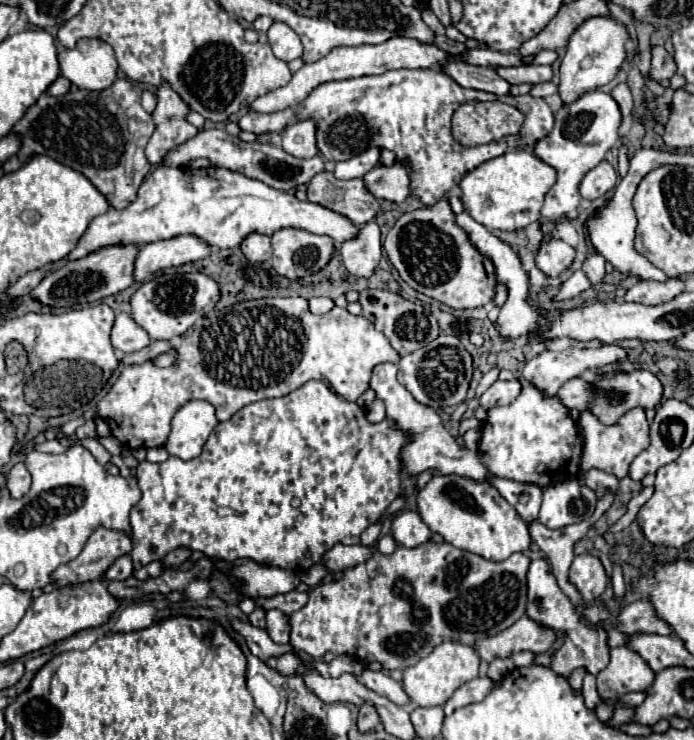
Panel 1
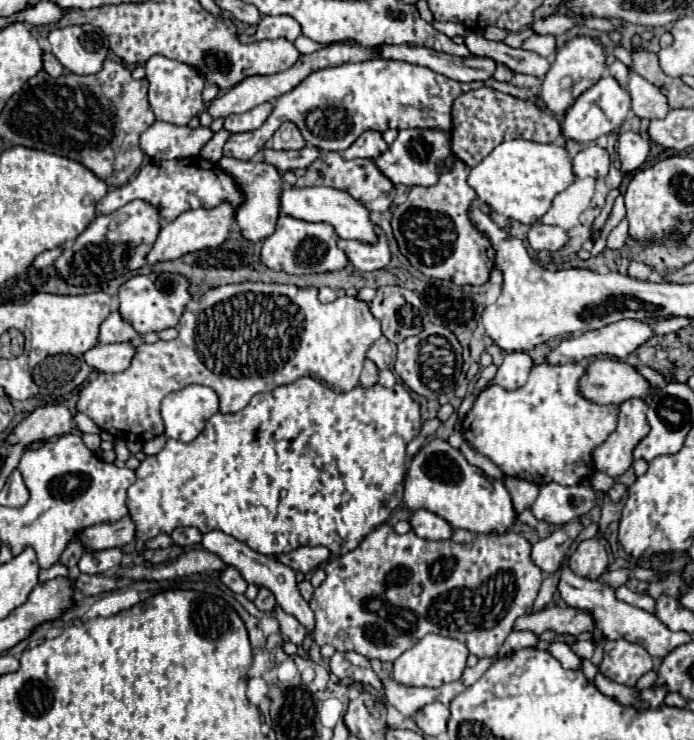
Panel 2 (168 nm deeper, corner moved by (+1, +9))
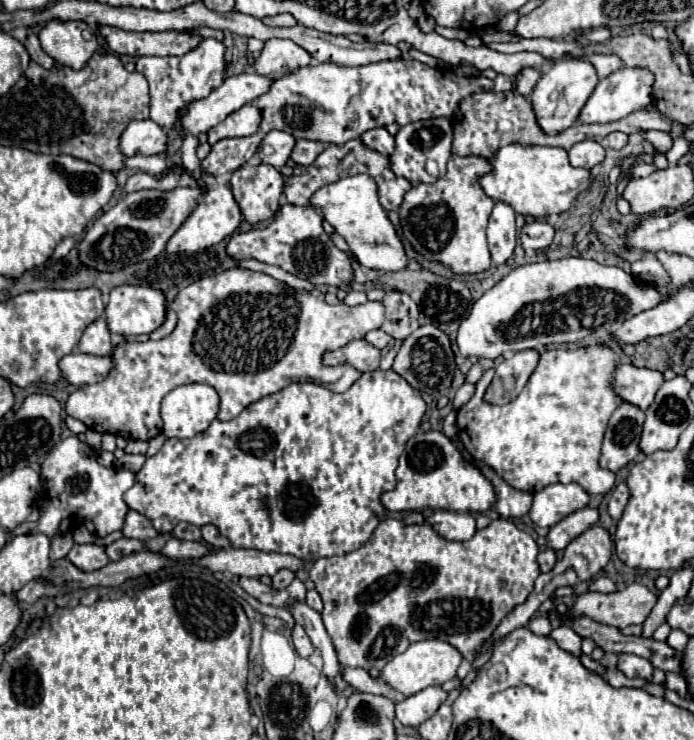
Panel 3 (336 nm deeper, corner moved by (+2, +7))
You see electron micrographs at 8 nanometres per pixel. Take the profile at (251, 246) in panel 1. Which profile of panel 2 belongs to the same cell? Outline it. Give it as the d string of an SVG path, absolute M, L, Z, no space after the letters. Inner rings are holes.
M223 157L217 165L223 171L229 171L229 175L233 175L233 179L237 179L237 183L241 183L241 191L245 191L245 195L249 195L249 199L245 199L245 203L237 209L237 215L235 215L241 235L251 243L259 243L259 241L271 237L275 231L277 217L279 217L279 193L281 193L279 171L275 167L269 167L267 163L241 161L241 159L233 159L233 157Z

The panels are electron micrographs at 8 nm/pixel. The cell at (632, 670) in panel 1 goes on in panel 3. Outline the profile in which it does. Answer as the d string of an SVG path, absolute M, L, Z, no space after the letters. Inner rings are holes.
M620 653L618 655L618 669L628 677L628 679L634 679L634 677L640 677L640 679L652 679L652 663L648 659L642 659L638 655L628 655L628 653Z

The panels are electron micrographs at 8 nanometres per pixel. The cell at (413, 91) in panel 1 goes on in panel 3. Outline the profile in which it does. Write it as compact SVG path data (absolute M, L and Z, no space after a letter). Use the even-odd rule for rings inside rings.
M400 57L360 67L344 67L336 63L318 63L300 67L272 81L270 89L256 99L262 123L254 135L240 139L224 139L212 145L210 153L200 161L208 175L224 175L242 167L258 149L264 135L272 129L290 133L296 139L312 139L342 145L362 133L386 127L391 123L408 125L420 119L454 117L458 103L482 91L492 91L494 81L486 77L458 77L452 69L432 69L420 61Z

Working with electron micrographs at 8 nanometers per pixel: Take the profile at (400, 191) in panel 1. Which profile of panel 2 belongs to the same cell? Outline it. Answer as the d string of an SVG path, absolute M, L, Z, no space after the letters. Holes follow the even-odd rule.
M405 129L399 131L399 137L389 145L385 153L381 153L375 159L377 169L393 183L393 185L423 185L429 187L437 183L437 163L445 159L445 155L451 155L451 139L449 135L441 135L441 131L421 131L421 129Z

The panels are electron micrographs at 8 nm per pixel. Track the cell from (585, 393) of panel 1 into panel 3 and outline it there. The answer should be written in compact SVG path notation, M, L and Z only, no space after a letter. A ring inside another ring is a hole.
M620 365L614 373L614 389L616 393L632 403L638 405L642 411L648 409L648 405L654 401L656 391L664 383L664 375L660 371L642 369L634 365Z

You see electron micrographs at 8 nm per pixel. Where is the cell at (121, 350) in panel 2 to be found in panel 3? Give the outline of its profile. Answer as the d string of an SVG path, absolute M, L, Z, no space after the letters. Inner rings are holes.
M70 353L60 359L58 363L62 377L70 385L88 385L102 381L108 375L108 369L112 369L112 359L108 355L104 357L92 357L84 353Z

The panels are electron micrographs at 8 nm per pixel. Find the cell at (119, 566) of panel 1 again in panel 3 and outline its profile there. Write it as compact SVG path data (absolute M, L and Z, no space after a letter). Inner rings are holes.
M96 543L74 545L66 557L82 571L96 571L96 569L102 569L108 563L104 547L96 545Z

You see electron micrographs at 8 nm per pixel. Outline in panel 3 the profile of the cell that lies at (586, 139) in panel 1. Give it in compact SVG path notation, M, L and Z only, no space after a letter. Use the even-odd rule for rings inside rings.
M620 67L618 71L610 73L608 77L600 79L594 93L586 101L582 113L580 113L580 123L610 123L626 117L632 111L638 111L654 101L654 75L646 67Z

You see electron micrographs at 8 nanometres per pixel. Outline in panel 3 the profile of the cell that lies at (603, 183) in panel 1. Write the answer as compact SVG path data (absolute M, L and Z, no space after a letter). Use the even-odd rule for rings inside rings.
M580 141L576 143L570 151L570 163L574 167L584 167L584 169L592 169L594 165L602 163L604 161L604 147L598 143L598 141Z

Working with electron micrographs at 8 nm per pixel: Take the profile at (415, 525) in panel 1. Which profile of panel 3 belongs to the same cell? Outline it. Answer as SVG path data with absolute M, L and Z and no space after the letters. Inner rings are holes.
M434 511L426 517L426 523L448 541L466 541L476 533L476 519L472 513Z

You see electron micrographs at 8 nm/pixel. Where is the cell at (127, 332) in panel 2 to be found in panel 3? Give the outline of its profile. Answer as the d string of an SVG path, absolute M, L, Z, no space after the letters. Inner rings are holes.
M96 319L92 325L88 325L76 345L78 353L86 355L110 355L112 353L112 343L110 343L110 333L108 327L104 325L104 319Z

